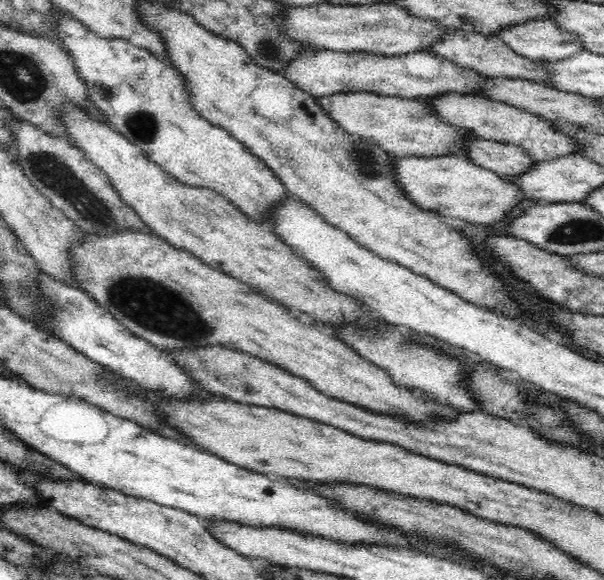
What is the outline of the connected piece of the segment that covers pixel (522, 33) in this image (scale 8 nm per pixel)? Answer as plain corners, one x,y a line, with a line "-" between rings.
546,18
526,19
516,25
506,25
494,31
518,55
536,59
566,59
580,53
584,46
570,34

